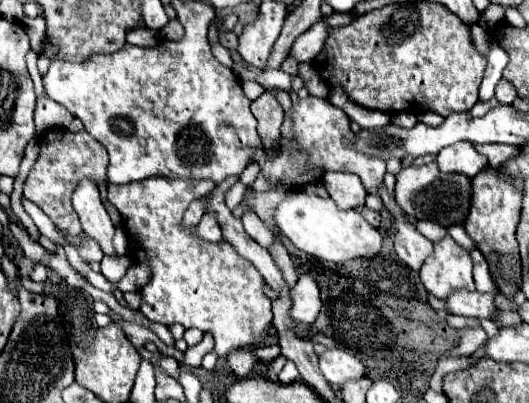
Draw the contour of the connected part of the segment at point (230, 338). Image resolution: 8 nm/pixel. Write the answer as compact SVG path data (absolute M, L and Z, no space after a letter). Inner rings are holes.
M148 177L136 183L126 185L108 185L108 201L118 207L124 229L130 239L130 257L134 263L148 263L152 277L148 285L140 289L142 305L140 311L154 323L172 325L180 323L184 327L196 327L200 331L212 331L216 347L214 351L224 357L228 351L238 347L248 347L256 341L262 341L266 327L272 323L272 305L270 299L262 293L264 279L248 261L244 261L232 245L226 241L210 243L196 237L196 229L182 229L182 215L188 209L188 203L202 197L212 189L212 181L192 181L192 179L166 179L166 177Z

